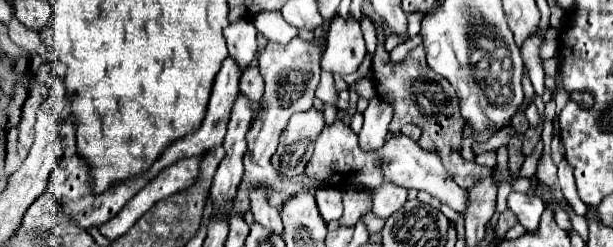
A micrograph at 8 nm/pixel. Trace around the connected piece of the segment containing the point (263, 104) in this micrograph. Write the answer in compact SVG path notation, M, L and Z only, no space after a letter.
M325 35L319 39L311 39L311 41L305 41L301 37L293 37L285 45L267 43L263 53L259 55L259 69L261 69L261 75L265 79L265 93L259 101L259 113L257 113L257 117L251 123L251 129L247 133L247 153L243 155L243 165L245 165L243 181L241 181L237 195L233 197L233 201L225 213L225 219L221 215L221 217L215 217L215 221L229 223L231 217L245 215L247 211L251 211L251 199L247 197L247 189L251 189L251 185L267 185L267 189L271 189L271 193L281 193L285 197L293 197L299 191L311 191L299 183L293 183L289 179L281 179L275 173L275 169L271 167L271 155L277 149L279 135L285 129L289 117L293 113L307 111L313 105L315 89L319 85L319 75L321 75L319 61L321 61L323 49L325 49Z

